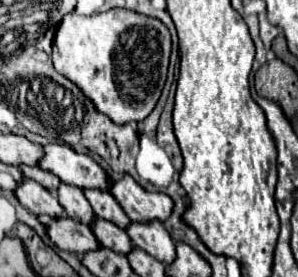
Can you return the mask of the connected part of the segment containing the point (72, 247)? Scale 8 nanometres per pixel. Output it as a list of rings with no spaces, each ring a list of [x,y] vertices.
[[[59,217],[57,221],[53,221],[47,227],[47,231],[49,231],[51,241],[59,249],[65,249],[65,251],[71,251],[71,253],[83,255],[87,251],[101,249],[93,229],[87,227],[87,225],[81,225],[79,221],[73,221],[69,217]]]

